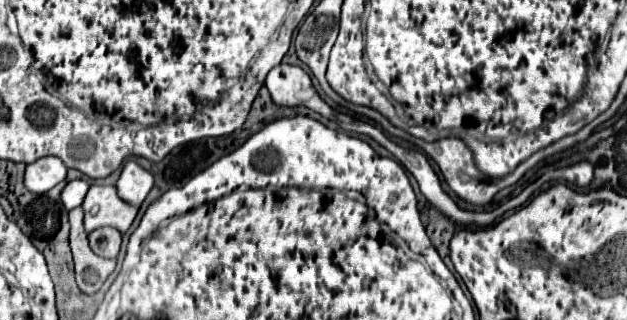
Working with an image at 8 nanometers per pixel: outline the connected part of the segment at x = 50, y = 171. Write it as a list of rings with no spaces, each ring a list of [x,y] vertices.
[[[45,157],[31,165],[25,171],[25,187],[37,195],[47,193],[57,183],[67,177],[67,167],[59,157]]]

